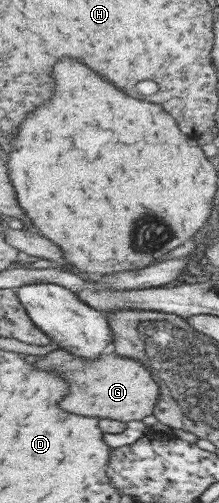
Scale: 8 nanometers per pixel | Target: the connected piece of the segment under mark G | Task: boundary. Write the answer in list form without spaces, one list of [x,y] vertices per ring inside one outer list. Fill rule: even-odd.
[[[57,349],[45,356],[41,361],[33,363],[39,372],[59,372],[71,384],[71,396],[67,396],[67,410],[79,416],[99,416],[113,418],[121,422],[133,423],[154,415],[161,391],[153,374],[139,360],[125,358],[115,353],[103,354],[99,360],[85,360],[67,350]]]

